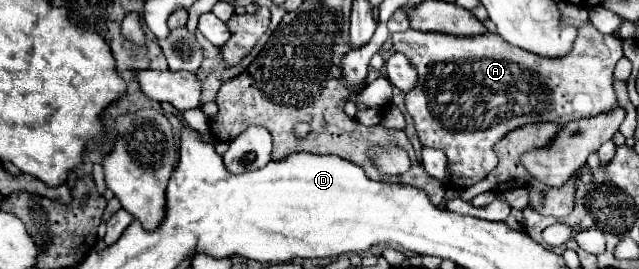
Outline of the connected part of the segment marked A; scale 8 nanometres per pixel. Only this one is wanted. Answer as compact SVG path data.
M591 24L579 28L575 48L561 60L539 58L531 52L523 52L513 44L507 44L497 34L473 36L455 40L455 36L423 34L413 28L393 34L393 48L405 54L419 72L419 84L405 96L405 108L415 122L417 136L423 146L439 148L449 160L449 188L469 188L483 180L493 168L493 146L511 128L533 122L557 122L567 124L571 120L605 114L617 108L617 96L613 90L613 70L623 58L623 42L611 34L601 34Z

